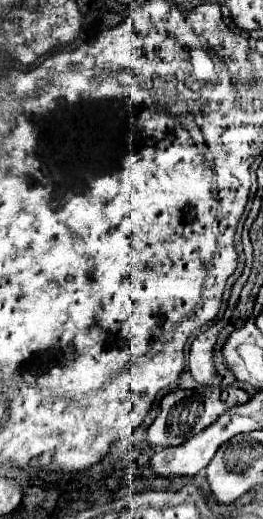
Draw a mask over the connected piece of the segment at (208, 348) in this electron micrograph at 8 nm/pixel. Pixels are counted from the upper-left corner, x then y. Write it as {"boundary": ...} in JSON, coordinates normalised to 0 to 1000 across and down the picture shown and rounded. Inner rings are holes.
{"boundary":[[[840,618],[821,620],[806,632],[768,640],[722,667],[722,717],[745,736],[760,740],[798,740],[821,728],[821,705],[814,705],[814,671],[821,671],[821,651],[840,634]]]}

